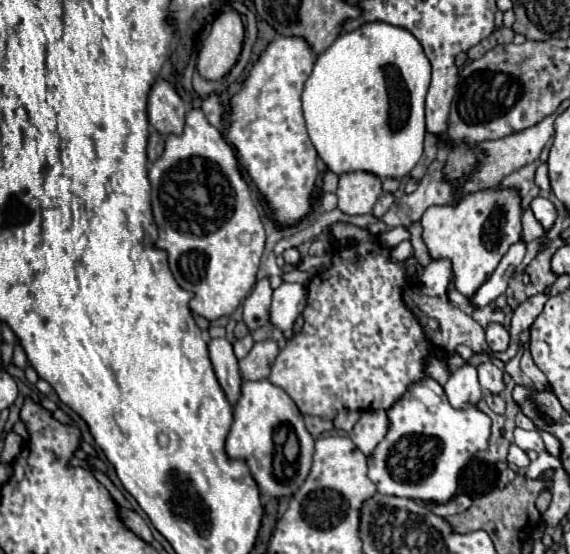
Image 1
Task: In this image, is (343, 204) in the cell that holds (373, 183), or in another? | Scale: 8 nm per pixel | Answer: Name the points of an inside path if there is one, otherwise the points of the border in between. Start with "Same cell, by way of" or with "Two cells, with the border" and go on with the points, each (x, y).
Same cell, by way of (345, 198)

